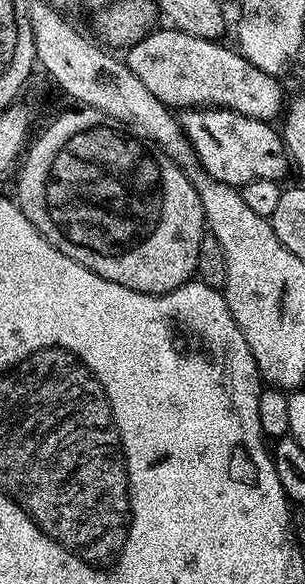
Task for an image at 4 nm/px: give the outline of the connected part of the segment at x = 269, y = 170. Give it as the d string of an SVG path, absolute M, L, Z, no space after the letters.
M193 107L184 110L178 116L178 120L183 127L183 132L187 134L187 140L191 142L192 149L195 150L200 167L206 171L207 175L217 181L242 189L249 181L257 181L258 179L286 180L287 165L289 169L287 149L283 143L282 135L270 122L245 117L227 107Z

